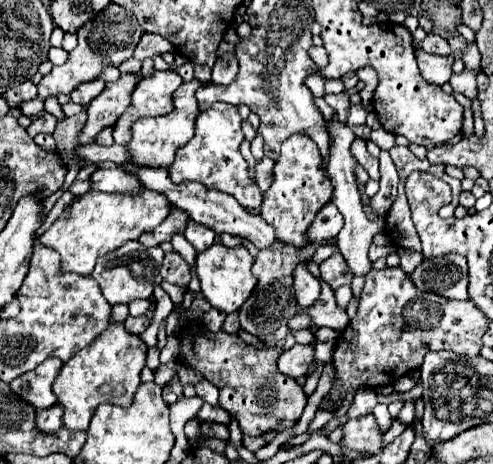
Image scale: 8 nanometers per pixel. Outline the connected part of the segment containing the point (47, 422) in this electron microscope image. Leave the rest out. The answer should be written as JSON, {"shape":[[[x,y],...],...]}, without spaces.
{"shape":[[[53,404],[49,410],[37,412],[35,424],[41,432],[55,432],[61,428],[61,416],[63,416],[63,408],[59,408],[59,404]]]}

